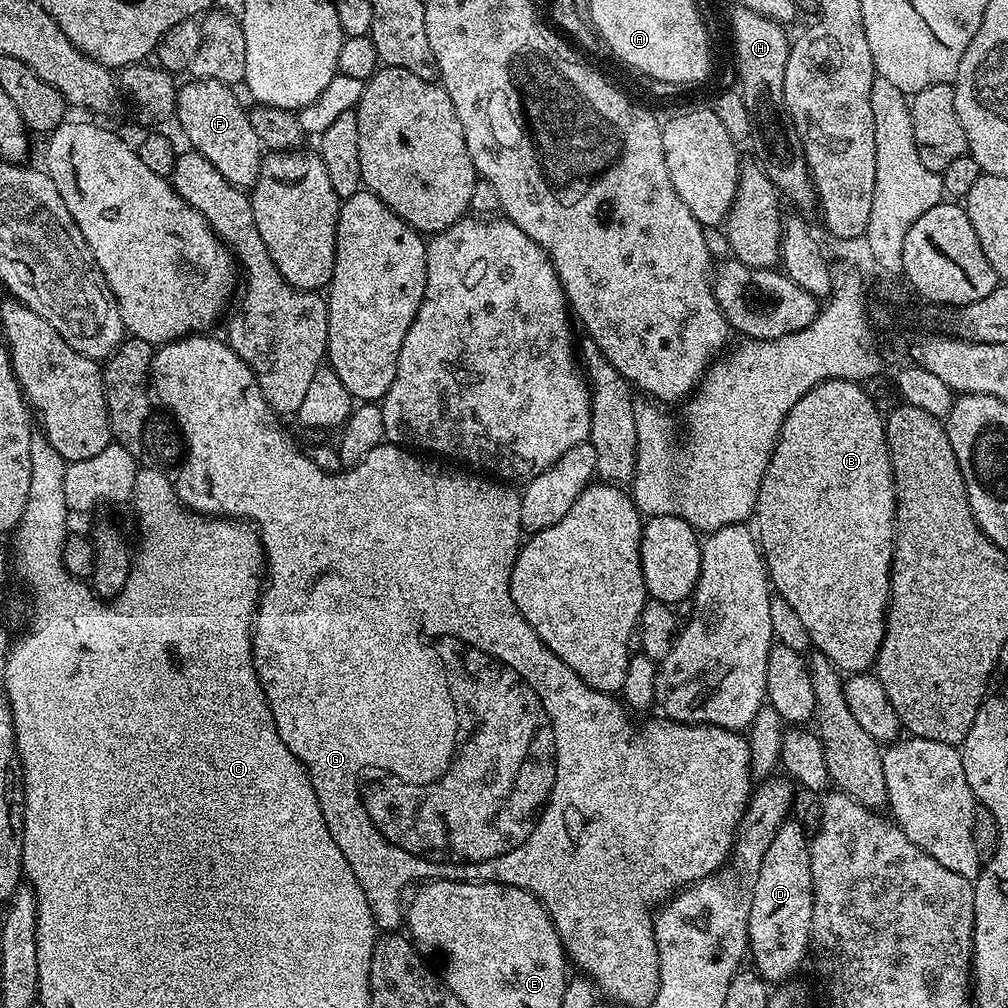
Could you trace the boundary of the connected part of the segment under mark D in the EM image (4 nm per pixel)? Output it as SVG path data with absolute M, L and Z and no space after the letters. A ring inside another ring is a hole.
M795 818L785 820L784 824L778 830L778 834L774 834L774 842L770 842L770 850L766 850L766 854L762 858L762 870L758 870L758 882L754 882L754 894L750 902L750 918L748 919L748 946L750 949L750 960L754 965L755 971L759 973L761 979L767 981L769 985L776 986L781 982L787 981L800 968L800 963L807 957L810 952L810 941L812 939L812 871L810 870L810 847L809 833L804 833L804 828Z

